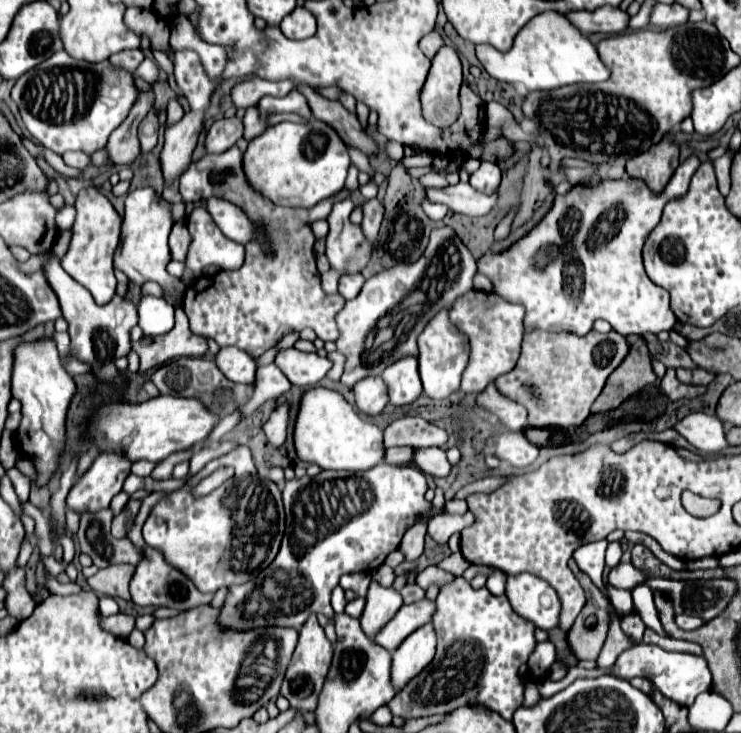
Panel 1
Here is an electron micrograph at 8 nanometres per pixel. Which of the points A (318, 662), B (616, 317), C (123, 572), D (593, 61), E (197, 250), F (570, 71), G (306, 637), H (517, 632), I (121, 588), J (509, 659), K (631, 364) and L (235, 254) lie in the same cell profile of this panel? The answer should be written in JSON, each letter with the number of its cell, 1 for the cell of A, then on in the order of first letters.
{"A":1,"B":2,"C":3,"D":4,"E":5,"F":4,"G":1,"H":6,"I":3,"J":6,"K":7,"L":5}

